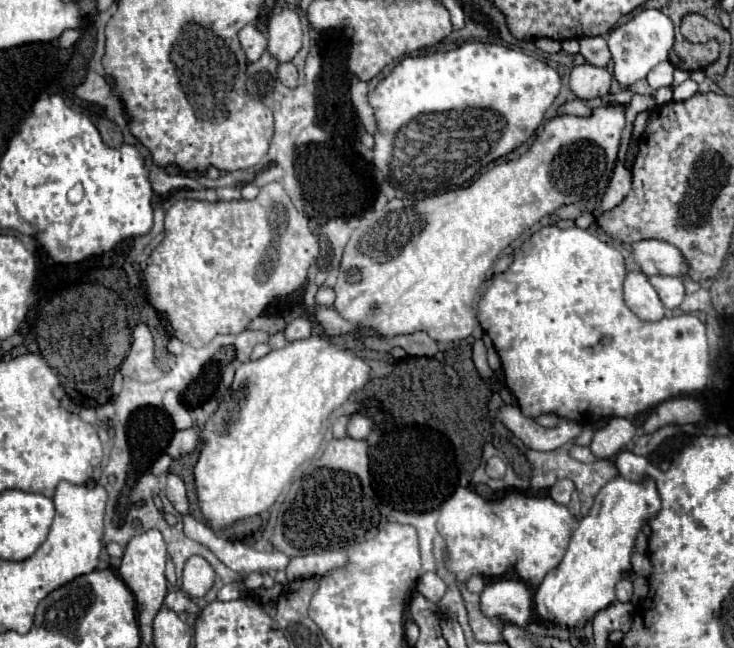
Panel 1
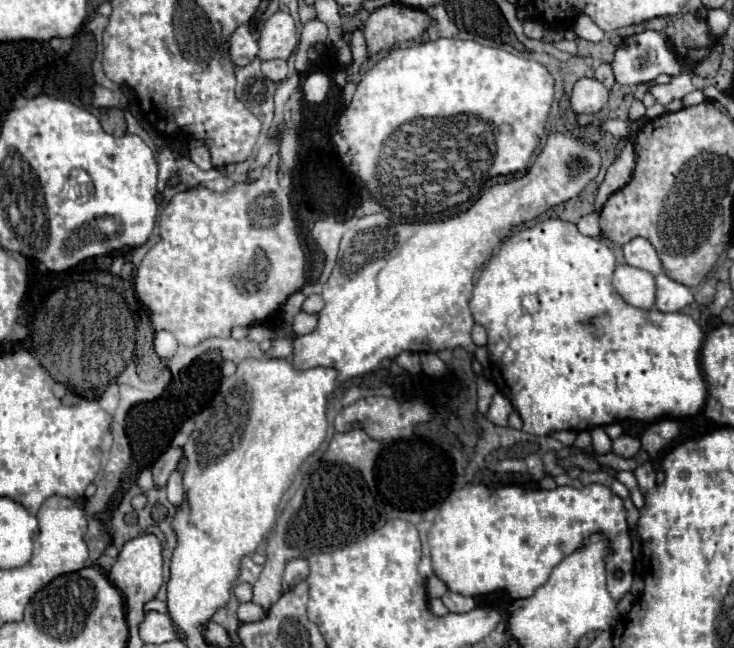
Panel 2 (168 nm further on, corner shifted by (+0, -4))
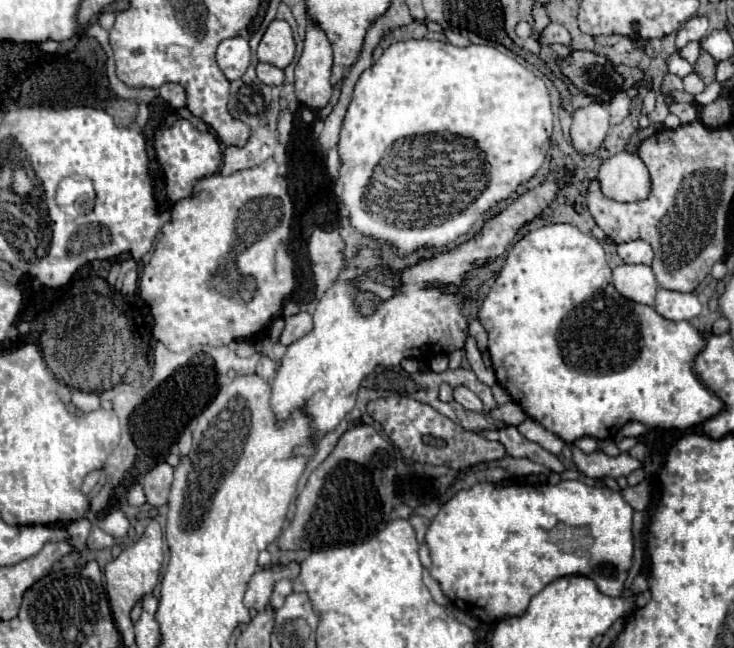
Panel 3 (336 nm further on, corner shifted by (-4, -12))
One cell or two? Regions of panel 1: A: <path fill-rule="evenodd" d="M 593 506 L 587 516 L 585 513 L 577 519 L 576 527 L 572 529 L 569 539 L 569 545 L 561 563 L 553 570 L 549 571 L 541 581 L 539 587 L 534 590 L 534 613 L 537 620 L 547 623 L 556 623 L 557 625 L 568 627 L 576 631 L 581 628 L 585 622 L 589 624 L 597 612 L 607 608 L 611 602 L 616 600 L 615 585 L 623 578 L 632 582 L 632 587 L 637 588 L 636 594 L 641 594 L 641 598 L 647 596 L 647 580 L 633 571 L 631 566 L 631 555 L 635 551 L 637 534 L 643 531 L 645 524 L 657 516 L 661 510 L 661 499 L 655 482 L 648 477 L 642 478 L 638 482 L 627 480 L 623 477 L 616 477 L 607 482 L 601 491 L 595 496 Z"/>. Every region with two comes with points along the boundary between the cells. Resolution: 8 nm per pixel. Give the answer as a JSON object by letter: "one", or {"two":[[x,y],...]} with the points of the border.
{"A":"one"}

